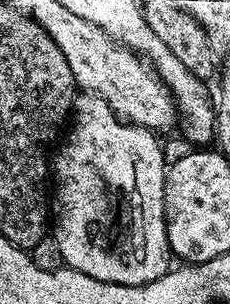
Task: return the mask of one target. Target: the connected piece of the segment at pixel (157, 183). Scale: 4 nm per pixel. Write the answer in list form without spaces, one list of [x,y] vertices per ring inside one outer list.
[[[82,92],[75,95],[72,123],[65,133],[66,145],[55,151],[52,156],[52,180],[58,185],[52,188],[52,235],[60,246],[60,254],[65,267],[74,268],[80,274],[88,274],[88,278],[96,278],[100,282],[109,284],[150,284],[156,278],[160,278],[171,267],[172,253],[166,237],[166,219],[164,218],[164,186],[166,185],[166,170],[168,160],[162,157],[162,144],[157,135],[148,128],[141,128],[139,124],[132,124],[116,115],[104,102],[104,98],[94,95],[92,92]]]

